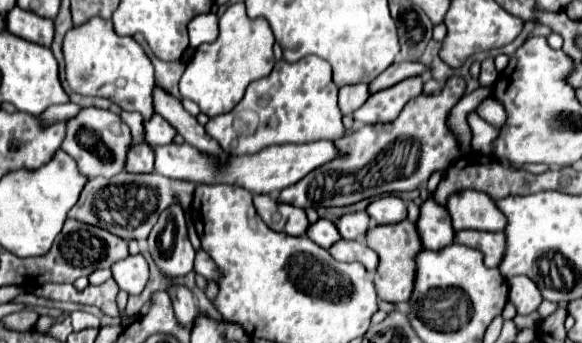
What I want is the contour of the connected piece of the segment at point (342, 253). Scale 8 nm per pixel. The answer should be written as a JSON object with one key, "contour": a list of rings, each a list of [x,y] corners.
{"contour":[[[336,241],[330,249],[330,255],[338,261],[358,261],[366,267],[366,271],[374,273],[374,269],[378,267],[378,255],[364,245],[364,241]]]}

